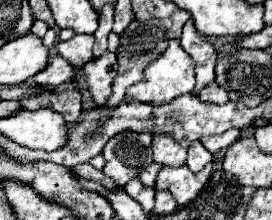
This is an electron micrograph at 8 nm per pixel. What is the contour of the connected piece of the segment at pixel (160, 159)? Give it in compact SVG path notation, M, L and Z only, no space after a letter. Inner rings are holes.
M156 134L152 140L154 162L164 166L184 166L186 164L186 148L182 148L172 134Z

